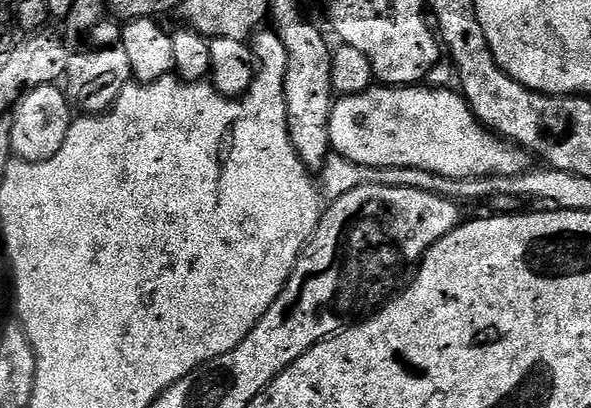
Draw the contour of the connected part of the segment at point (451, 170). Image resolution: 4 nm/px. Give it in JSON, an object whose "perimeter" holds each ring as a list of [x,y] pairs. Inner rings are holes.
{"perimeter":[[[372,87],[357,95],[340,96],[332,104],[329,115],[332,150],[355,165],[374,169],[420,169],[426,173],[436,173],[438,177],[447,177],[451,181],[476,181],[479,177],[512,177],[527,172],[527,150],[500,139],[482,125],[473,115],[462,92],[454,88],[423,88],[427,87]],[[479,137],[489,148],[496,149],[503,156],[503,161],[491,161],[488,165],[479,166]]]}

